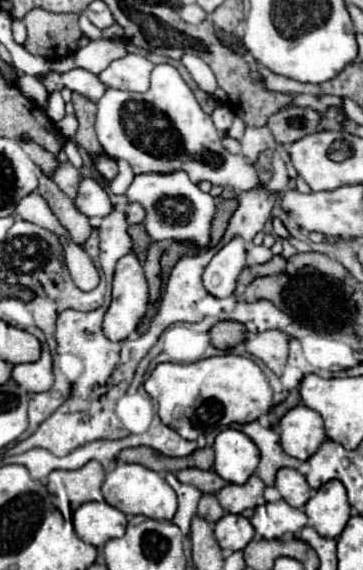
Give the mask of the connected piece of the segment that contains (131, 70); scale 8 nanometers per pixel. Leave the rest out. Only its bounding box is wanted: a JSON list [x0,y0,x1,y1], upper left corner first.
[100,54,154,92]

